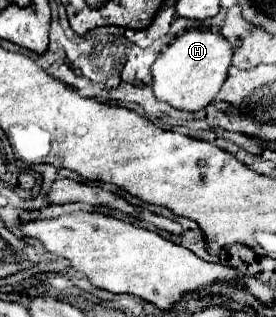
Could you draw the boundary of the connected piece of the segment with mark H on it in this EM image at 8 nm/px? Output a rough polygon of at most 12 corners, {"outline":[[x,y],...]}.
{"outline":[[198,29],[152,65],[156,99],[200,111],[226,79],[232,47]]}

